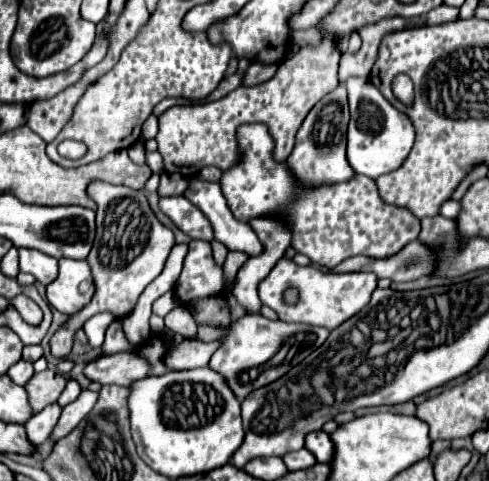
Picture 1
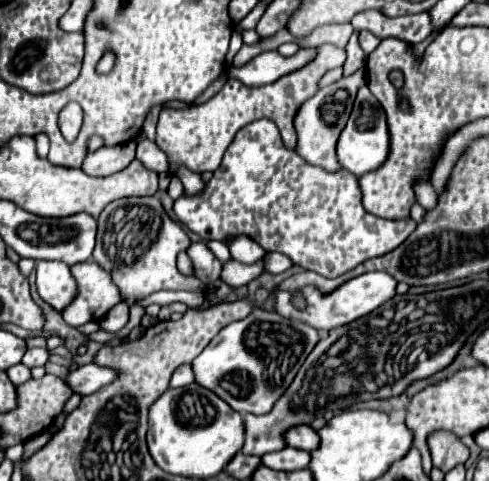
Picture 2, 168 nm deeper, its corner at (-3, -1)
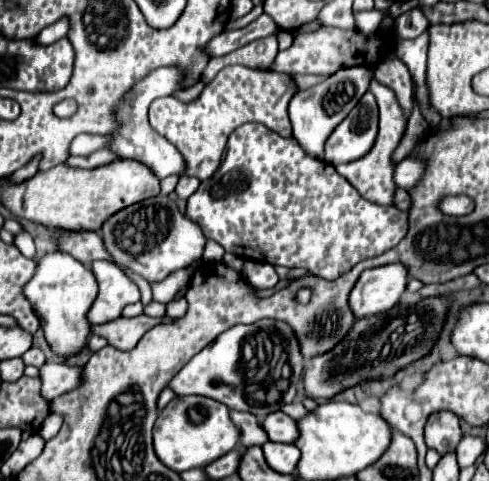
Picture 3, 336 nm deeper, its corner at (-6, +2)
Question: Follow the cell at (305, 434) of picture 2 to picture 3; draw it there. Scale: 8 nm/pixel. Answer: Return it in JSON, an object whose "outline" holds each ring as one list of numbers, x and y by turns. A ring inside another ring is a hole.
{"outline":[[273,412,265,418,263,428,267,430,267,436,271,442,285,442,293,444,295,438,299,438,299,428,293,418,289,418,283,412]]}

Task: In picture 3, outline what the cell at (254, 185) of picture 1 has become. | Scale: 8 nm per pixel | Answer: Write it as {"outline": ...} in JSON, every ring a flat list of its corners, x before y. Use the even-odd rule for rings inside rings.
{"outline":[[243,124,229,136,225,150,221,166,227,166,227,192,223,180,225,170,219,168,211,178,201,182,193,196,189,196,185,210,185,214,201,226,205,238,219,242,225,252,245,260,307,268,315,276,335,280,357,262,395,248,407,234,407,212,401,212,395,206,387,208,367,202,331,164,323,164,305,154,295,138,283,138,263,124]]}

